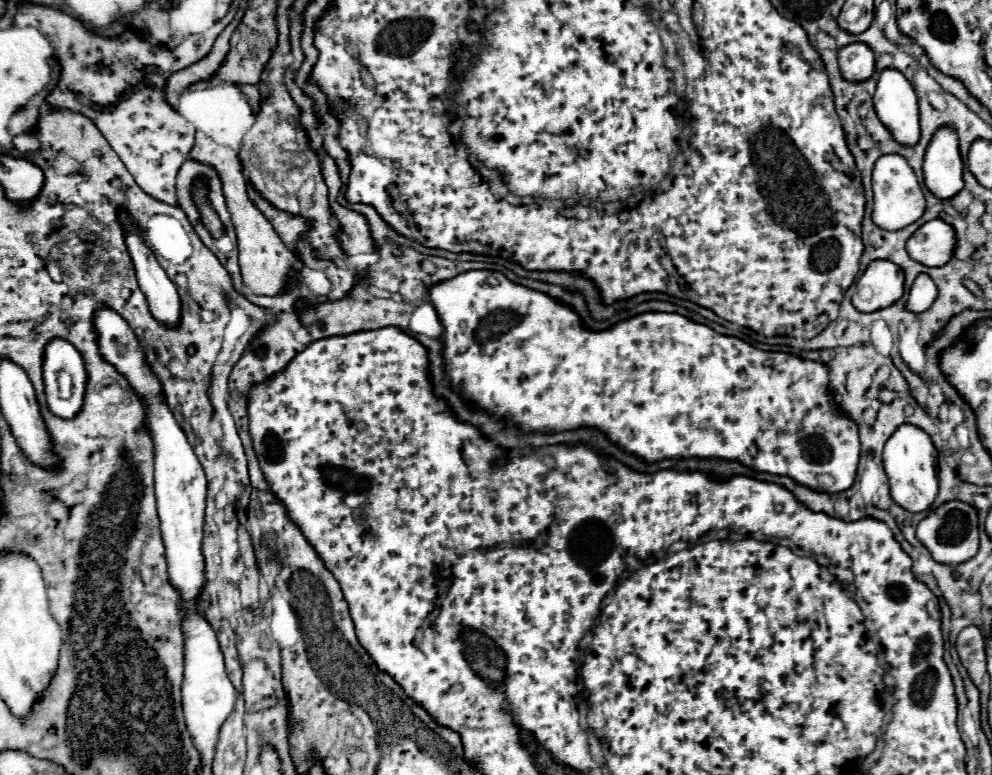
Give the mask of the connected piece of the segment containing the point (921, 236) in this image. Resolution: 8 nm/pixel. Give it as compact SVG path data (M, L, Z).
M944 220L922 224L906 242L910 258L924 266L944 266L952 258L952 246L956 246L956 238Z

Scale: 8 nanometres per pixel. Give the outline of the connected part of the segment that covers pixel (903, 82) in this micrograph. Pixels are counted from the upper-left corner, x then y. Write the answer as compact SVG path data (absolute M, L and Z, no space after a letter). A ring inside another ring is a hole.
M882 70L876 82L874 108L894 140L914 146L920 138L918 100L912 84L898 70Z

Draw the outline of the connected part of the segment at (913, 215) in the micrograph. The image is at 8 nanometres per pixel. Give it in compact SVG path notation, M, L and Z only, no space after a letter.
M884 154L876 160L872 170L872 192L874 192L872 222L884 230L900 230L916 222L924 214L926 198L922 194L922 188L914 176L914 170L900 154Z

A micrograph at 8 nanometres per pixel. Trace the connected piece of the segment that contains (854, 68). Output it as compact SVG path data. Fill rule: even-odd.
M852 42L838 50L840 72L852 82L868 80L874 74L874 52L864 42Z

